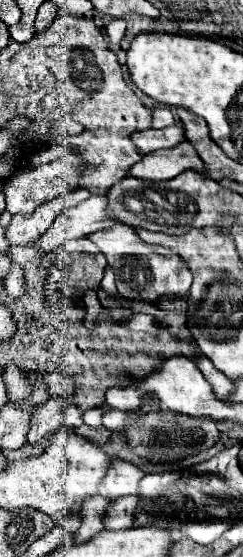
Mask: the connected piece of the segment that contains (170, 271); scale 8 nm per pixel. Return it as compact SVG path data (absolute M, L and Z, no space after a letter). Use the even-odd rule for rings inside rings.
M116 224L112 228L90 234L88 240L92 240L100 248L100 252L108 258L108 264L116 272L116 286L122 296L132 298L132 300L154 302L160 296L188 294L186 290L192 284L192 274L190 274L190 268L182 262L182 258L178 258L172 250L166 250L164 246L142 242L132 232L130 226Z

